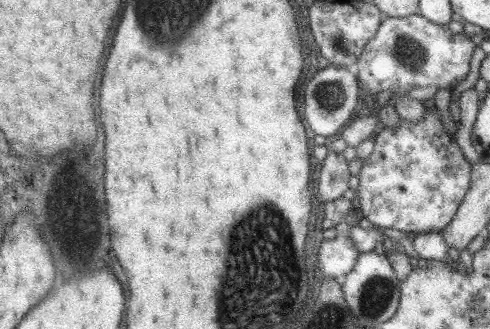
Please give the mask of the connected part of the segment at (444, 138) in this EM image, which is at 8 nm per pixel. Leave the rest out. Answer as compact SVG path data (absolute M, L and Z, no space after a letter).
M431 102L425 104L422 117L418 121L399 118L392 129L379 127L370 138L373 140L371 154L364 158L358 174L357 210L375 227L394 228L415 235L425 232L440 232L453 218L461 199L466 195L470 183L472 164L464 157L455 142L454 134L447 132L441 123L441 116Z

